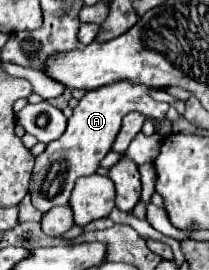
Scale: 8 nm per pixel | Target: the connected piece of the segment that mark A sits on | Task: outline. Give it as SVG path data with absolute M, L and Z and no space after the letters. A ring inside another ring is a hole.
M114 82L86 92L74 108L74 114L68 118L66 132L58 140L50 142L46 150L36 158L34 174L30 180L30 196L34 208L38 208L40 212L48 212L54 206L68 204L74 182L80 176L90 176L96 172L98 162L112 148L120 122L128 112L136 110L154 122L164 122L168 108L168 104L156 102L150 96L150 88L134 82Z

